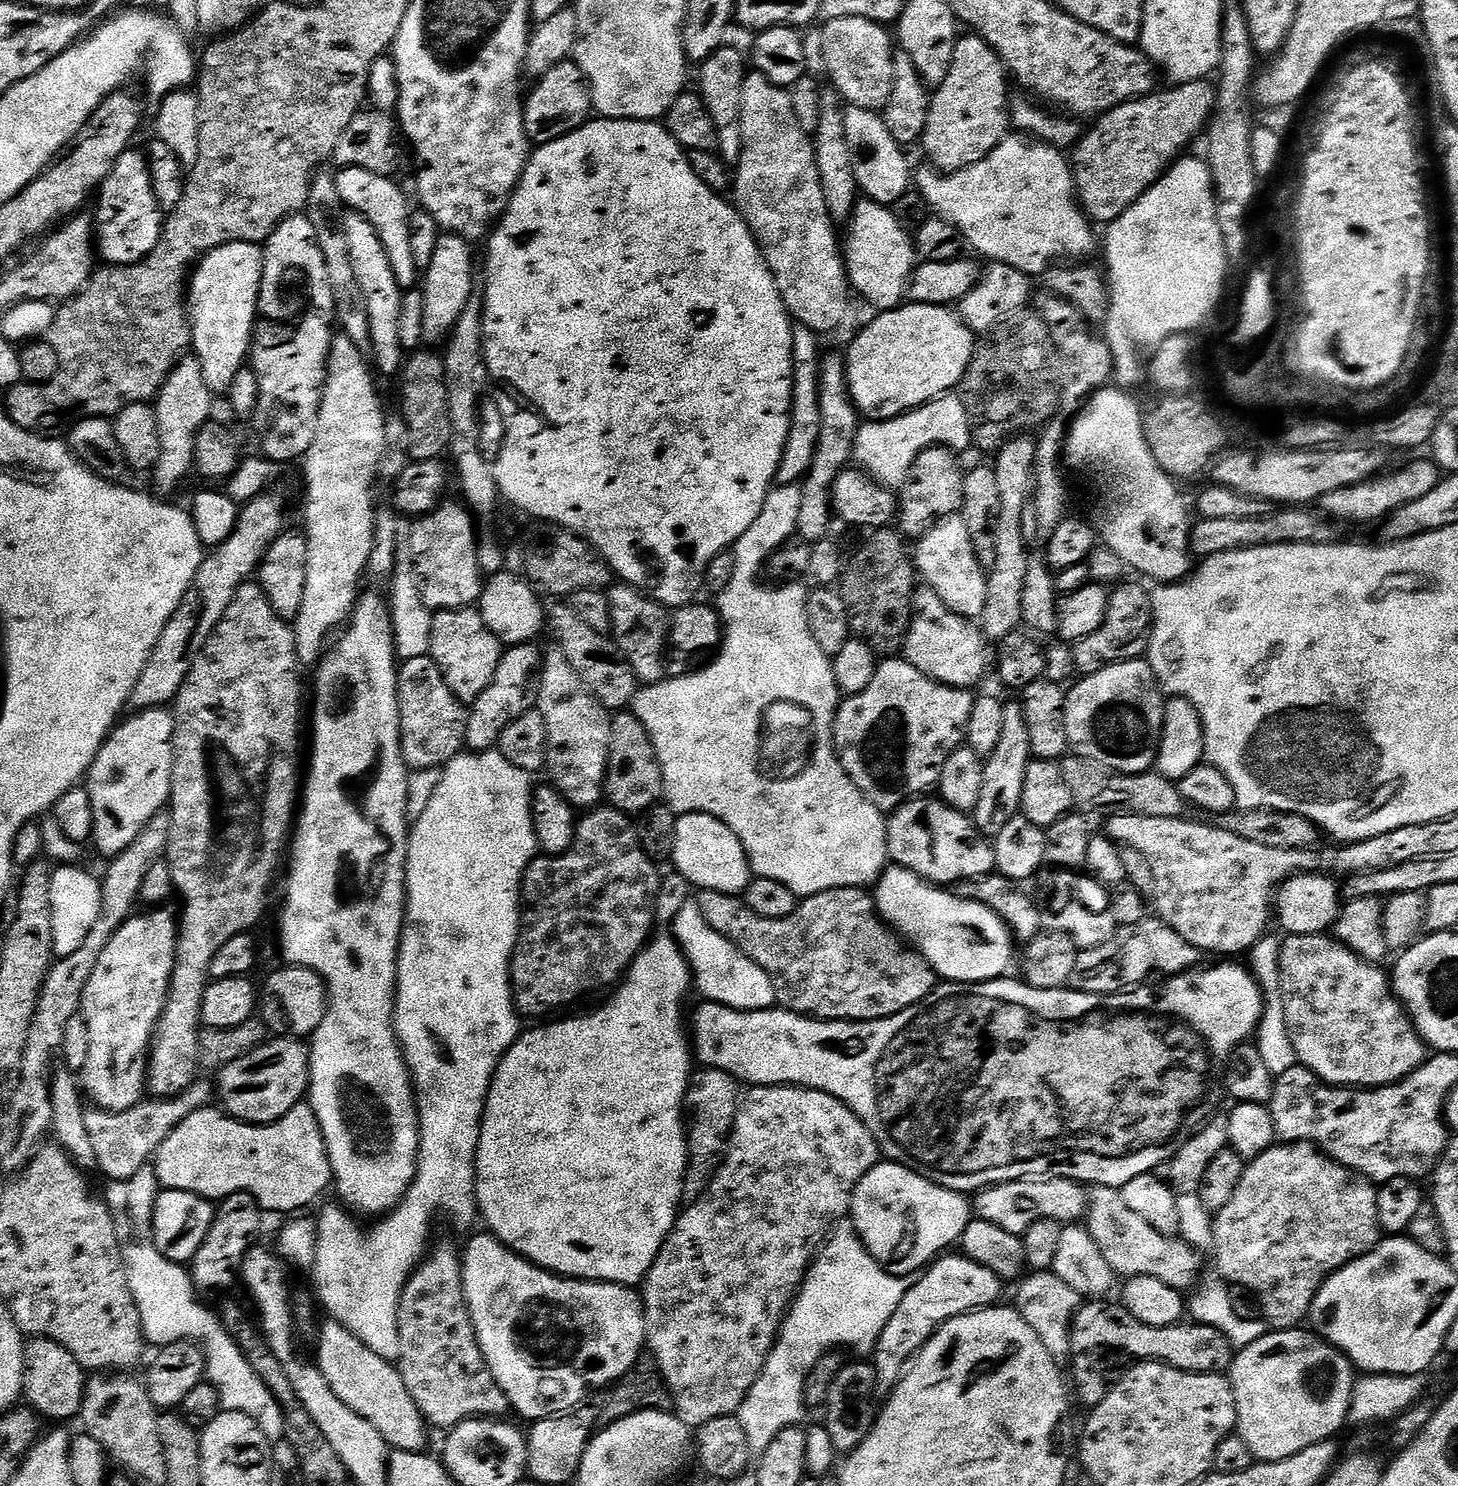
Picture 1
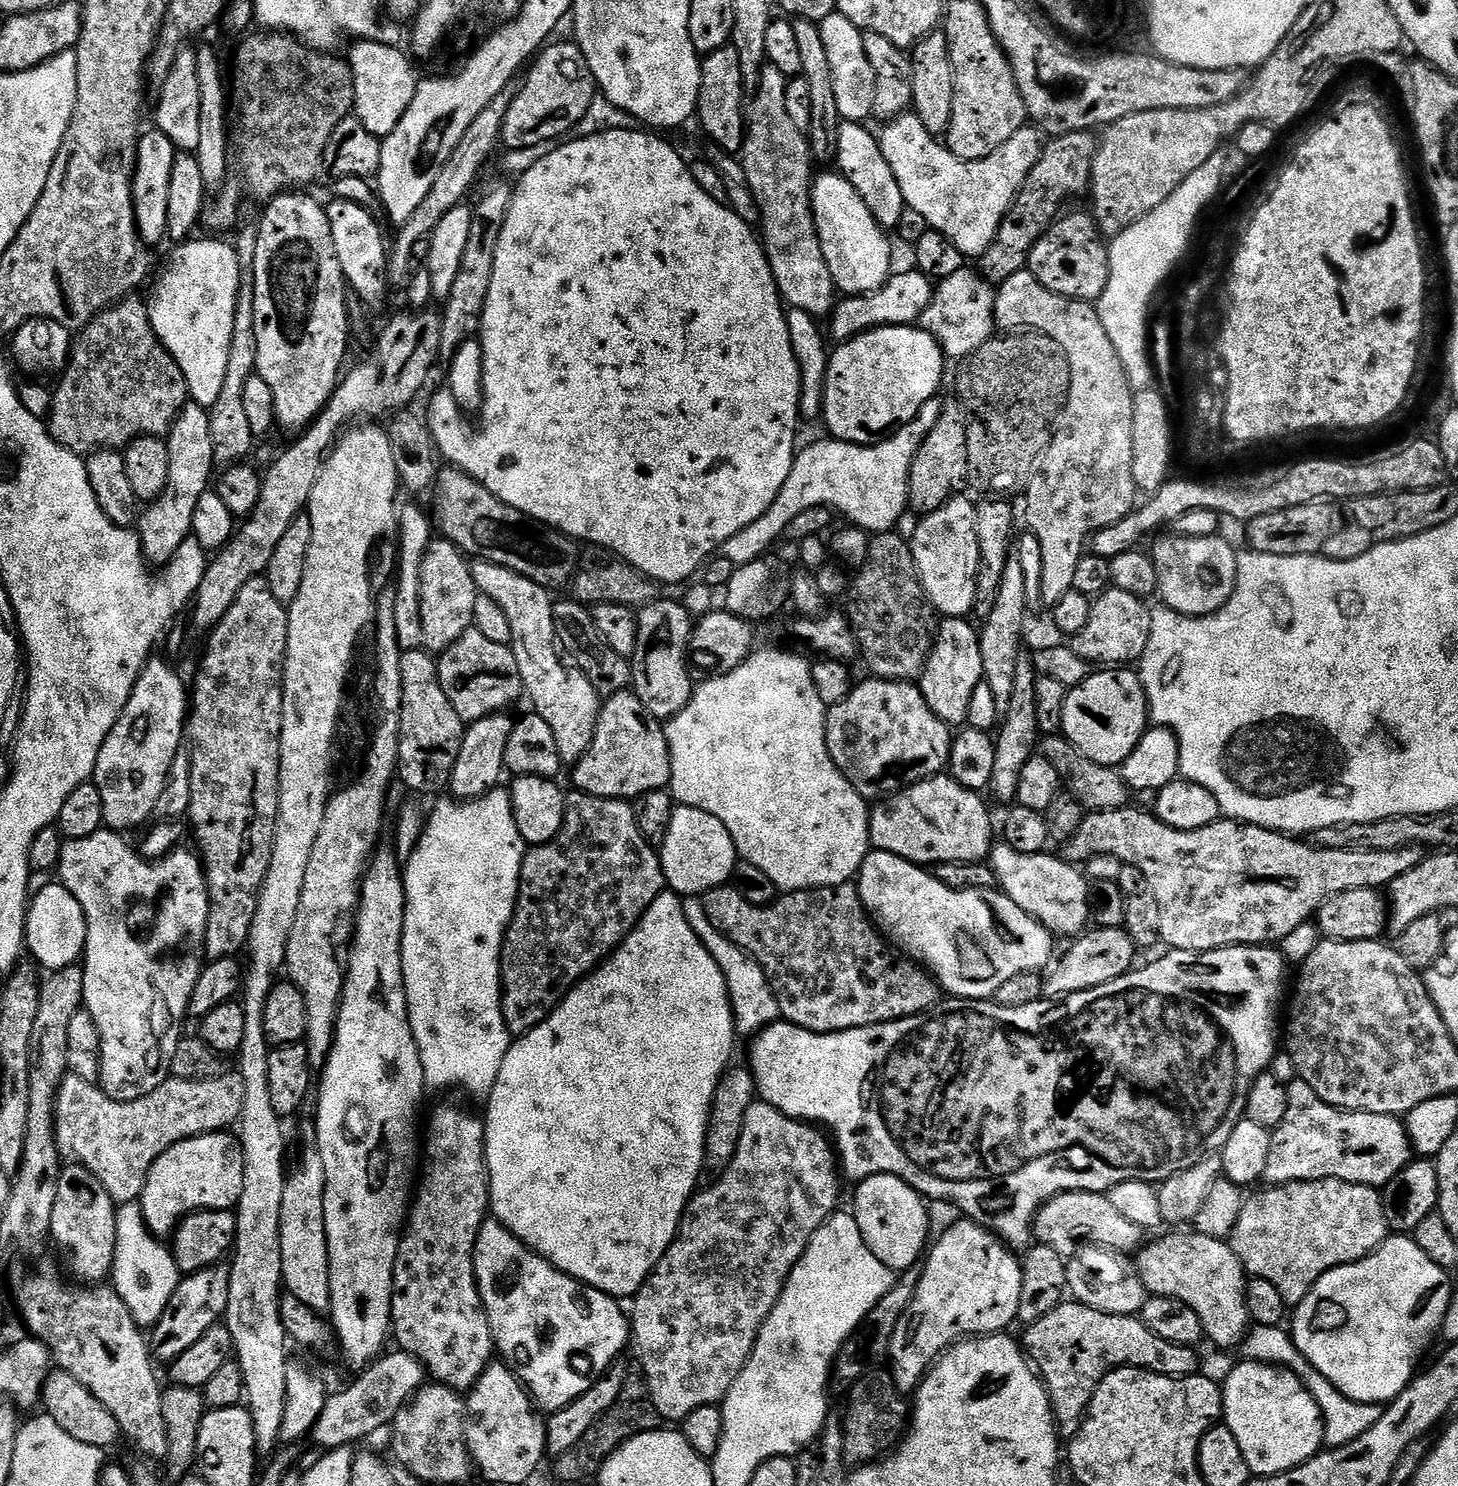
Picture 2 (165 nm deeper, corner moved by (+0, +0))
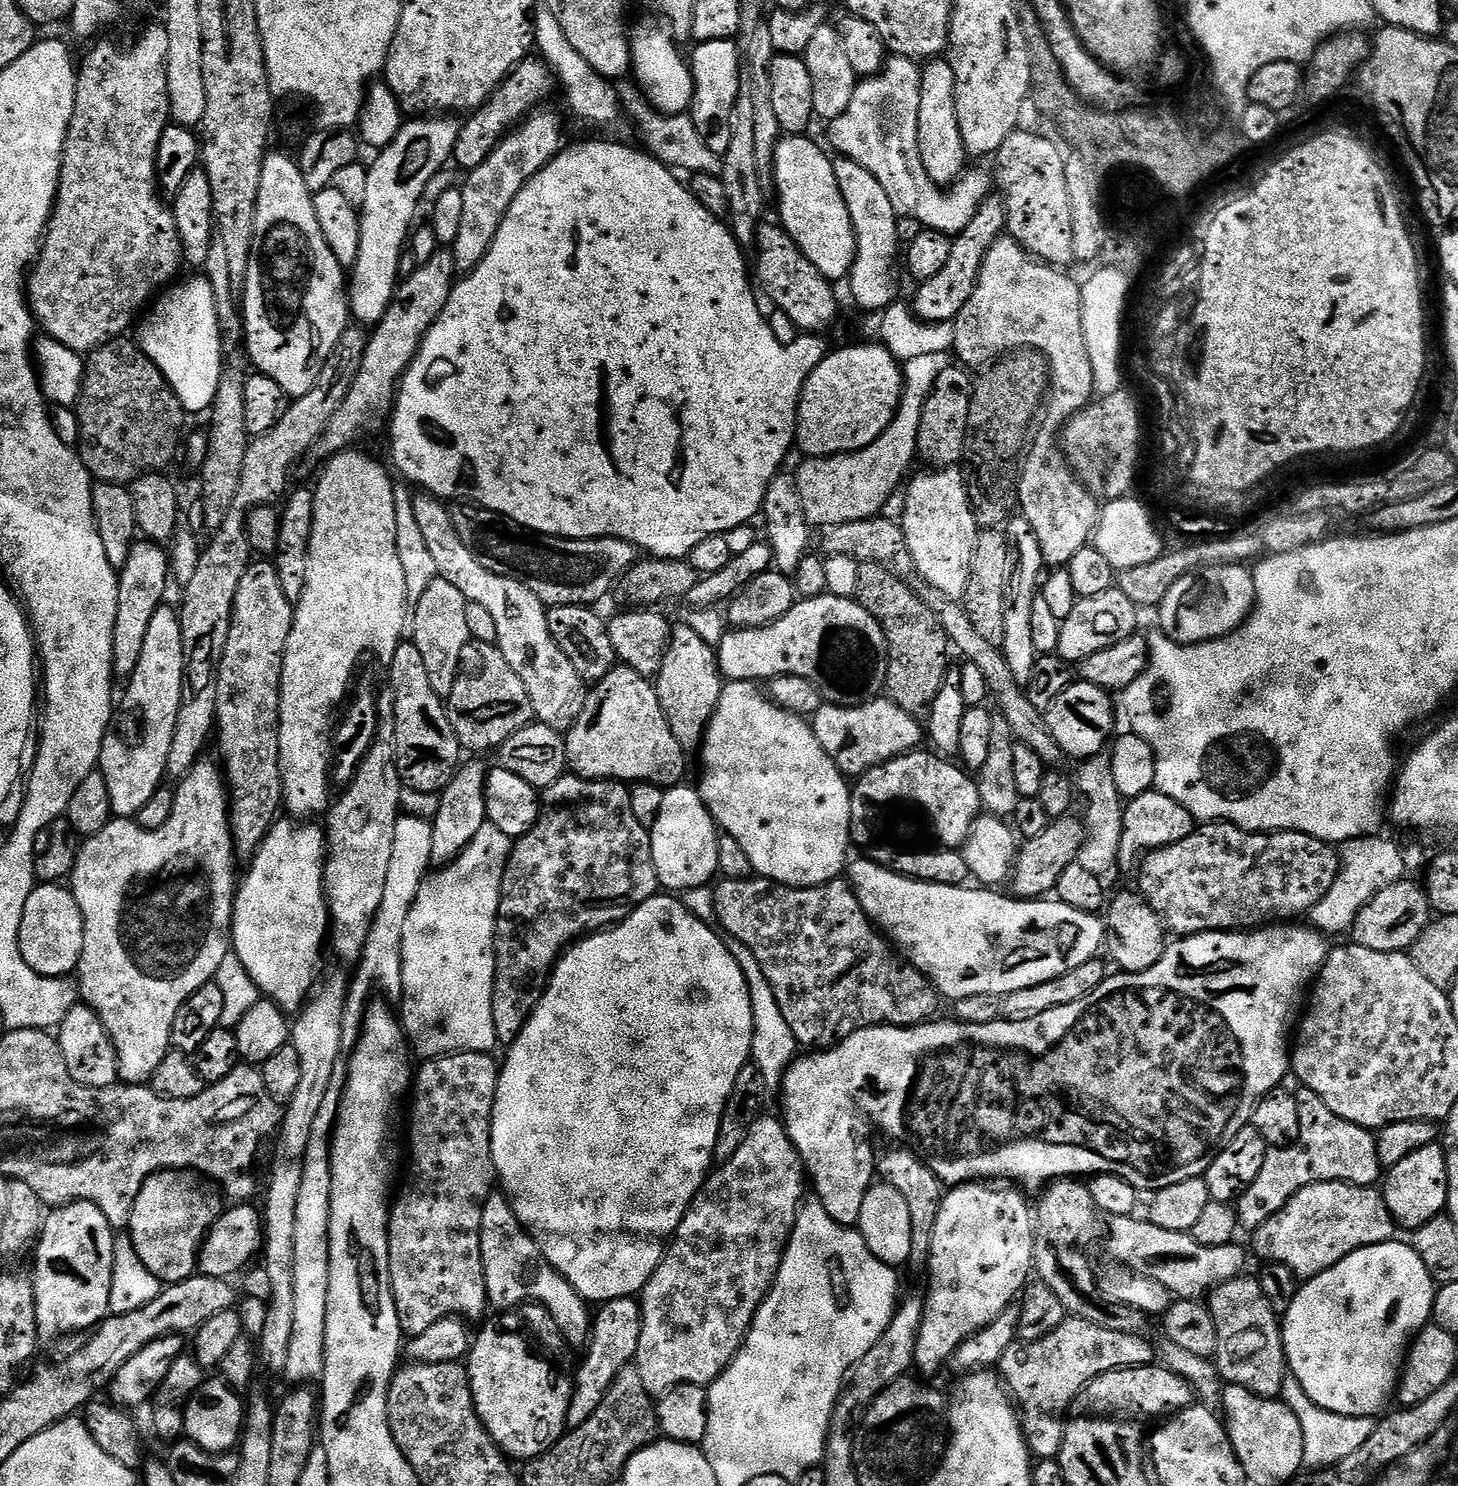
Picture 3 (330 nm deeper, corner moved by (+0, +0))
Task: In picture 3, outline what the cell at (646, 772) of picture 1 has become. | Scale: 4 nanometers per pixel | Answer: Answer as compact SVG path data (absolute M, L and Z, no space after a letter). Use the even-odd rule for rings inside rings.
M623 666L613 668L606 678L591 685L582 714L578 714L574 726L564 736L564 749L568 755L568 768L587 780L618 780L661 786L676 786L683 781L680 779L684 776L686 753L682 746L678 746L678 738L670 734L670 722L666 722L655 683L649 677Z

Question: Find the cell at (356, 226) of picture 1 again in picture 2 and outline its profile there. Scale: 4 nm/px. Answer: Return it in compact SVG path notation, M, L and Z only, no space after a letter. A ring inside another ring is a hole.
M333 199L327 205L330 222L330 238L334 238L334 254L338 258L338 266L342 266L345 285L364 301L365 305L380 304L388 292L389 245L384 244L384 232L376 221L372 208L363 208L353 200Z

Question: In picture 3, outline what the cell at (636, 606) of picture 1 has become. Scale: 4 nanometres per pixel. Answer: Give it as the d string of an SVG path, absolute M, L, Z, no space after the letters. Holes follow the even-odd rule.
M673 623L668 634L666 654L654 683L666 722L670 722L670 734L678 738L678 746L682 746L685 753L692 754L695 748L697 751L704 743L704 732L712 721L725 686L716 661L715 647L700 637L698 629L688 624Z

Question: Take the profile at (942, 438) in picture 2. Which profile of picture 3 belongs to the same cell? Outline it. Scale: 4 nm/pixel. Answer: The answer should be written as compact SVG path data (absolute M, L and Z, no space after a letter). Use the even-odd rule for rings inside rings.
M953 366L951 368L947 368L946 370L942 370L942 374L938 374L938 378L934 382L934 386L932 387L932 392L926 398L926 406L922 406L922 422L918 426L918 442L916 443L916 450L919 456L919 459L922 461L925 460L925 465L931 466L936 470L943 470L945 468L955 468L961 462L960 459L963 458L964 452L966 456L966 449L969 447L968 443L968 419L970 418L970 406L972 405L972 390L974 387L974 376L971 376L969 369L964 366Z

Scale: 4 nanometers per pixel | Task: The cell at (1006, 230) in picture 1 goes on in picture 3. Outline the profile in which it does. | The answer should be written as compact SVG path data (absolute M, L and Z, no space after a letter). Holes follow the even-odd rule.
M892 56L883 70L857 83L854 98L850 100L846 114L842 114L827 125L828 136L832 139L833 146L837 148L835 151L839 155L848 156L860 166L866 166L866 170L870 170L870 174L874 174L874 178L882 182L882 190L890 194L890 202L894 206L897 217L918 218L918 222L922 222L925 229L933 232L959 234L970 226L970 220L974 218L984 200L988 199L994 188L994 180L989 173L987 176L984 172L968 170L955 184L945 190L932 181L930 174L926 174L926 166L922 166L922 158L918 154L918 102L920 101L921 71L921 65L917 61L908 60L905 56Z

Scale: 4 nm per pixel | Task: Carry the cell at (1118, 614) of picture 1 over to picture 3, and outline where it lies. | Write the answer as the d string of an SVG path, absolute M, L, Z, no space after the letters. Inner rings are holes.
M1118 586L1106 590L1106 594L1081 596L1077 599L1074 610L1070 610L1070 618L1060 621L1056 652L1069 662L1090 658L1090 654L1098 654L1098 650L1106 650L1106 646L1114 646L1114 642L1122 642L1137 635L1136 615L1136 604L1130 602L1130 598L1126 598Z

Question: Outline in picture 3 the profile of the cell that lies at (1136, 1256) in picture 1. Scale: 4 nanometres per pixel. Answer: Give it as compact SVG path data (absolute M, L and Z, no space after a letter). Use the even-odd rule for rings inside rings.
M1248 1274L1235 1276L1233 1280L1213 1288L1206 1297L1206 1303L1218 1326L1214 1363L1220 1371L1221 1381L1225 1385L1242 1386L1255 1396L1279 1397L1288 1372L1288 1361L1284 1359L1282 1320L1271 1309L1266 1294L1262 1294L1259 1279L1252 1277L1251 1280Z

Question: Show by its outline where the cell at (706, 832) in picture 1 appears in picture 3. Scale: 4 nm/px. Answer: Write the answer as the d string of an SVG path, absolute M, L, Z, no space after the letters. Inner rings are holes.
M672 786L662 798L662 814L650 829L654 870L660 879L660 888L672 894L683 894L692 888L703 888L717 879L718 825L702 802L695 787Z

